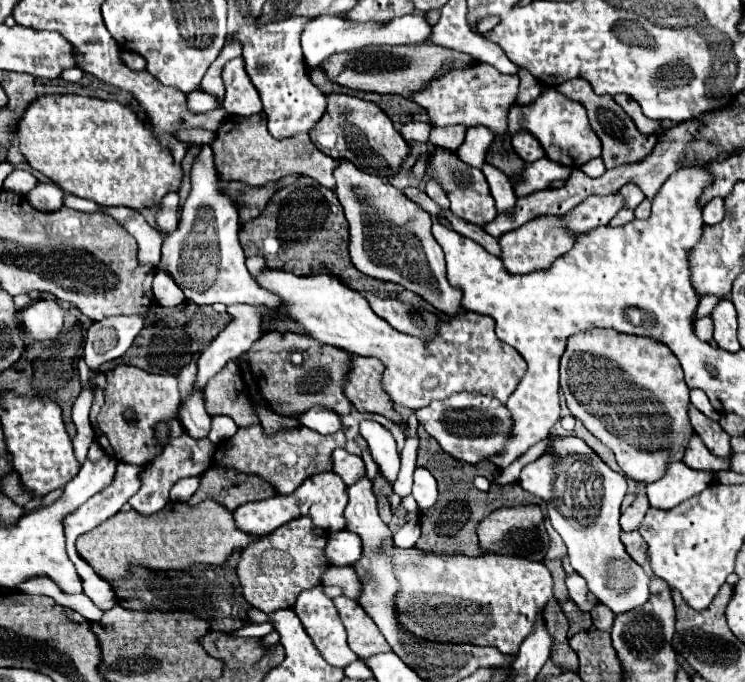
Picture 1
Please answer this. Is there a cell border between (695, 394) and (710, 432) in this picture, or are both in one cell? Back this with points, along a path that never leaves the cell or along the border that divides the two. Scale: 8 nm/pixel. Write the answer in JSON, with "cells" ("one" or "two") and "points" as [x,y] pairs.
{"cells":"two","points":[[691,405],[695,406],[700,412],[702,412],[702,414],[704,414],[704,416],[710,418],[710,420],[714,420],[714,422],[719,422]]}

